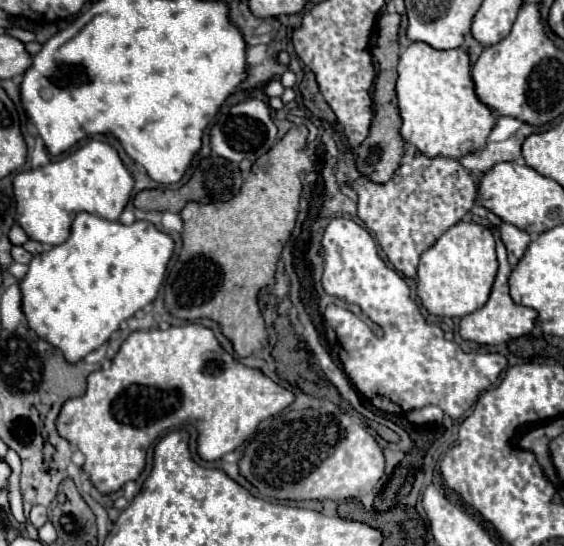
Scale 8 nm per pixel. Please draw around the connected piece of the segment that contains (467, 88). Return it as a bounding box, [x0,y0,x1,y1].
[397,43,497,159]

